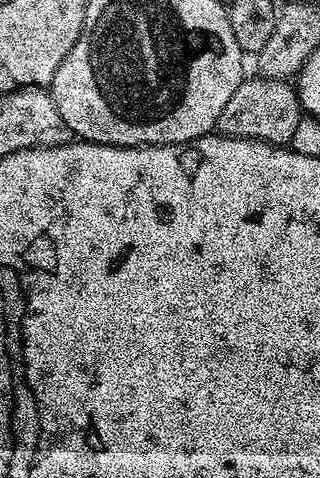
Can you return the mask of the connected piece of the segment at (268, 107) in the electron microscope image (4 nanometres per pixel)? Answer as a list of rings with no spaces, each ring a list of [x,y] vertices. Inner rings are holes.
[[[255,76],[254,80],[242,79],[227,106],[223,106],[216,131],[222,136],[242,136],[248,140],[266,140],[268,144],[288,145],[303,119],[296,87],[288,79]]]

